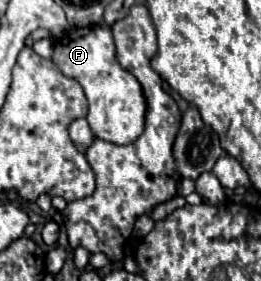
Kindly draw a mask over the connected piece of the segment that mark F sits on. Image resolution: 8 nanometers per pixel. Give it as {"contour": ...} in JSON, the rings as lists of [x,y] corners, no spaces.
{"contour":[[[109,26],[71,28],[61,40],[55,42],[53,62],[65,76],[77,80],[85,90],[89,100],[87,122],[95,138],[113,144],[131,144],[143,132],[147,112],[143,88],[135,76],[131,76],[131,72],[119,66]]]}

